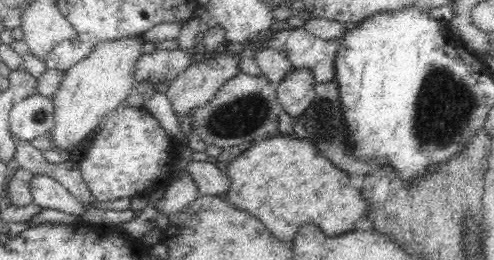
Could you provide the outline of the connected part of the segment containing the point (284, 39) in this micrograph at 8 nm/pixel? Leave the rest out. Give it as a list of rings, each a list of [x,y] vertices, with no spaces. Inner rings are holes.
[[[289,29],[264,38],[264,47],[278,50],[290,60],[294,70],[312,72],[314,83],[333,81],[332,59],[338,49],[339,39],[318,39],[305,29]]]

